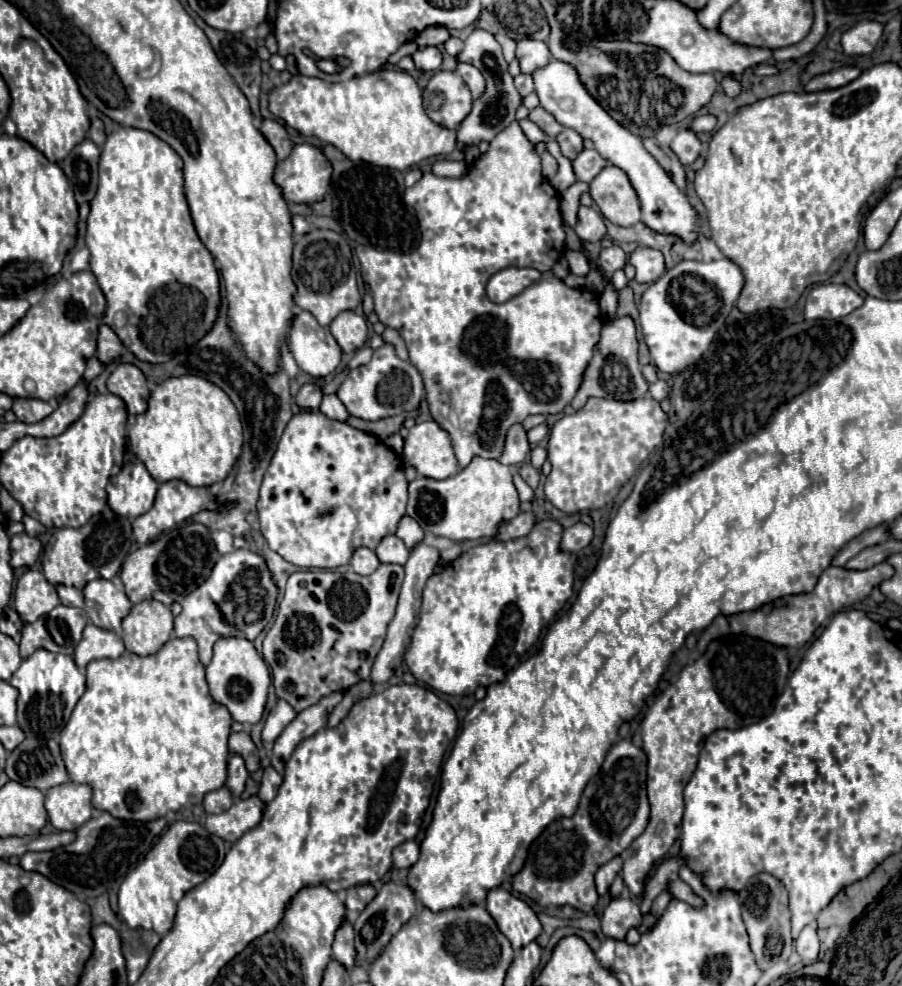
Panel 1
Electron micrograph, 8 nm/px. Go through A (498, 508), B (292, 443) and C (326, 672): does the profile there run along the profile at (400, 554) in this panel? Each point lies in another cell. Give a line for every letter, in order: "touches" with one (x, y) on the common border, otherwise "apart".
A: apart
B: touches (383, 538)
C: touches (393, 563)

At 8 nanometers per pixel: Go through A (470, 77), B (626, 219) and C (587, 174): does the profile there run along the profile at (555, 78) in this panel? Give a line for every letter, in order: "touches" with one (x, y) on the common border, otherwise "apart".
A: apart
B: touches (631, 187)
C: touches (600, 155)

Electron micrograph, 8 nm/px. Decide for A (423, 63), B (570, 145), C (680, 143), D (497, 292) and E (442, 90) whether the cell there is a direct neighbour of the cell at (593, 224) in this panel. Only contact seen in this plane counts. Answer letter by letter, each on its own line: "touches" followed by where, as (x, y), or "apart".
A: apart
B: apart
C: apart
D: apart
E: apart

